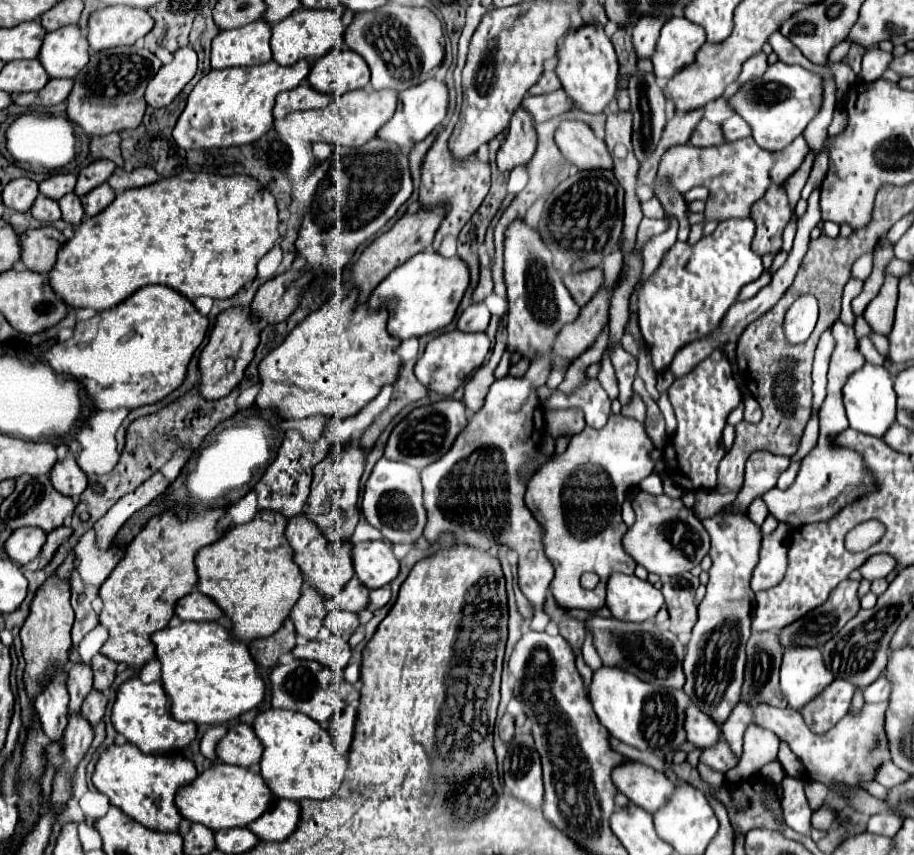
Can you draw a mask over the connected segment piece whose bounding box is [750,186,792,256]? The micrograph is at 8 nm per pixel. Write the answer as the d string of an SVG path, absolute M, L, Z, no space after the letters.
M772 186L764 198L752 204L750 216L754 222L764 222L764 250L756 250L760 256L776 254L782 248L782 230L792 218L792 206L784 186Z

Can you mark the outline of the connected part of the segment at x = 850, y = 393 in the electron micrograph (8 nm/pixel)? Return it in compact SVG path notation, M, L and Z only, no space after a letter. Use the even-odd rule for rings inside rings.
M866 362L860 370L856 370L846 386L844 386L844 408L850 420L850 426L862 434L870 434L882 438L888 426L896 418L896 392L894 392L894 378L884 366L876 366Z

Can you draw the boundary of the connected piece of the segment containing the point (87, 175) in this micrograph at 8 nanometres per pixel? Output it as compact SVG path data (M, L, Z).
M96 160L96 162L88 164L86 168L80 170L74 192L76 192L78 196L82 196L82 194L90 192L92 188L104 184L104 182L112 176L114 168L116 168L116 164L112 164L110 160Z

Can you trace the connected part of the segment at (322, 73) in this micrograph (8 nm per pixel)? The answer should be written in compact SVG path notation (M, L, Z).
M336 48L316 62L308 82L322 94L346 94L370 84L370 70L364 58L348 48Z

